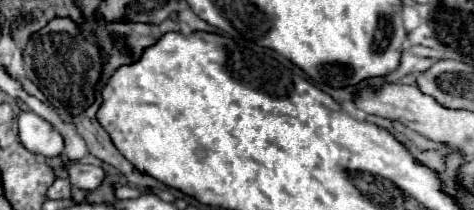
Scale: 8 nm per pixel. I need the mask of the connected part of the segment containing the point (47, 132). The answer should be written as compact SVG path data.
M21 111L17 119L19 141L31 153L43 157L57 157L63 153L63 137L53 129L49 121L33 111Z

